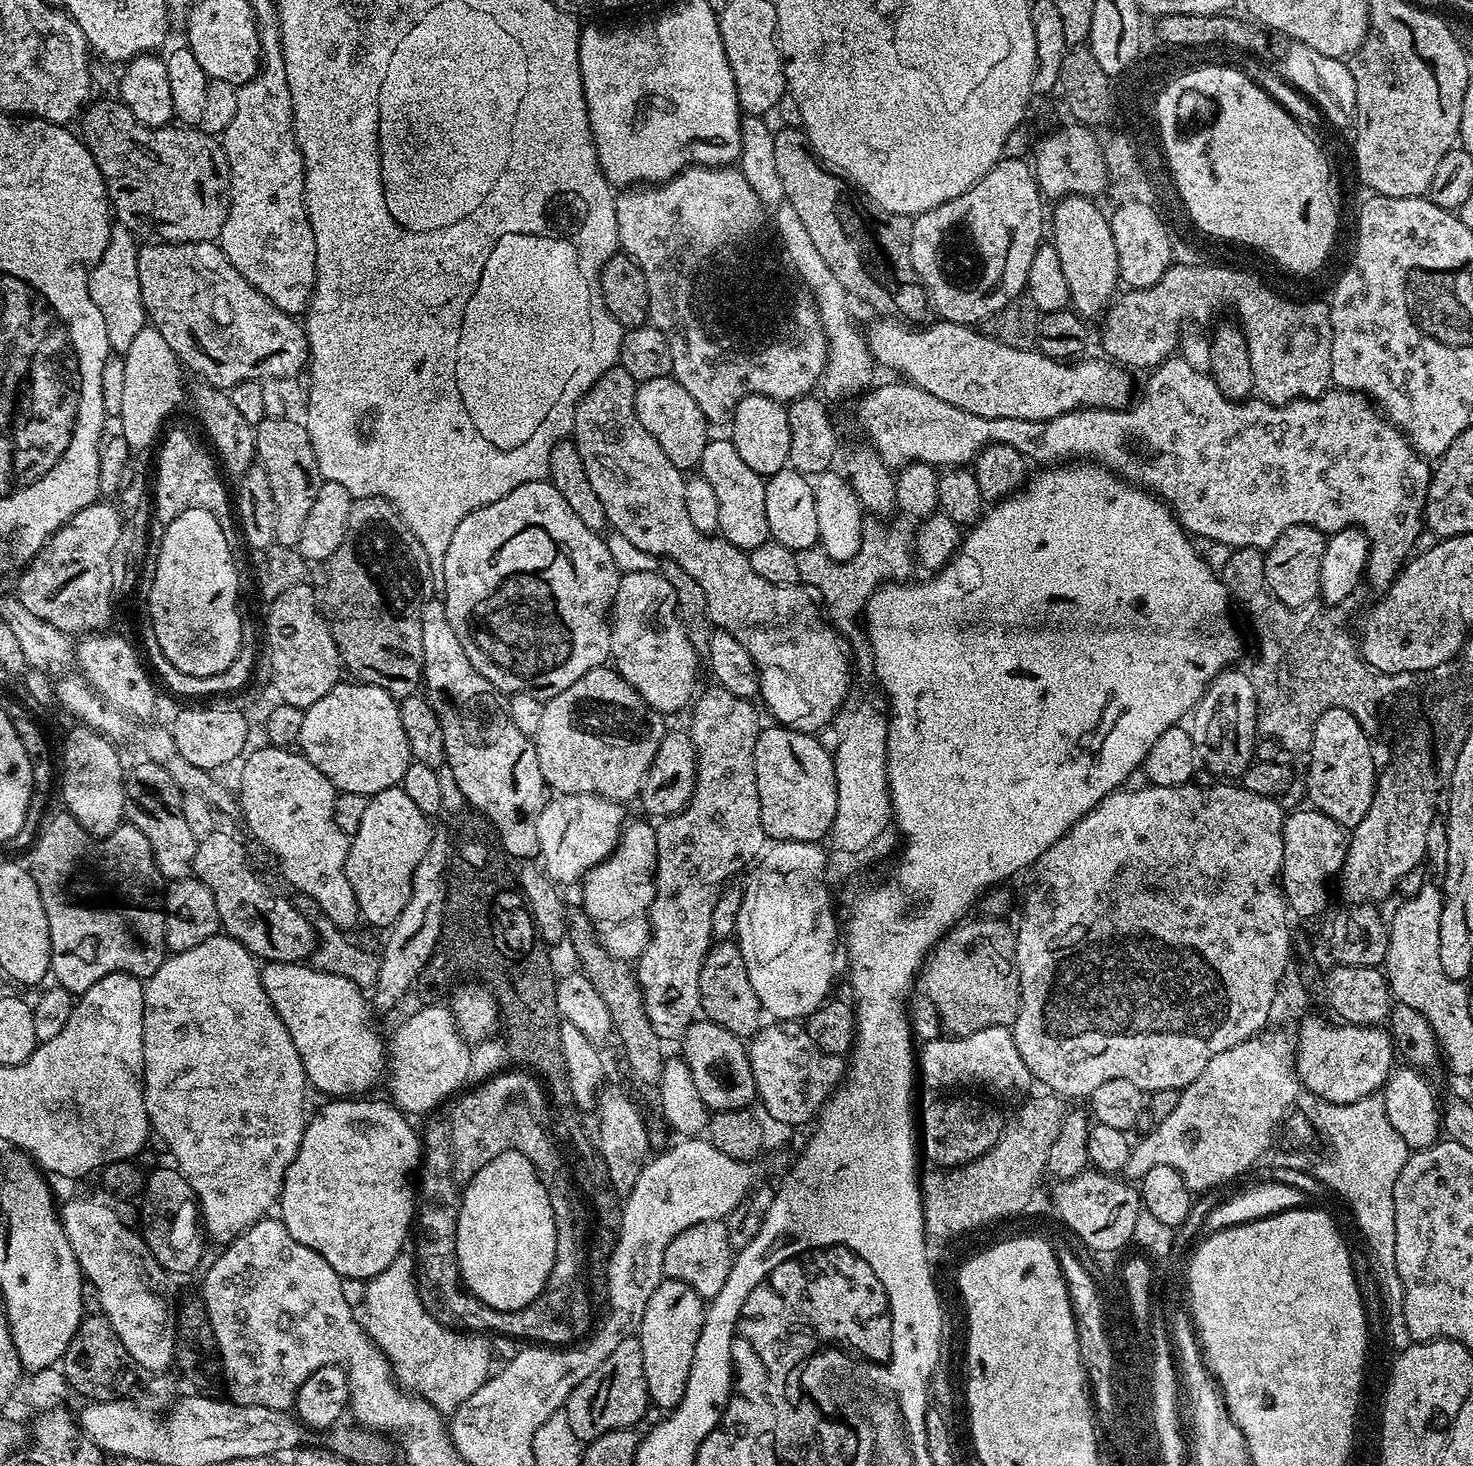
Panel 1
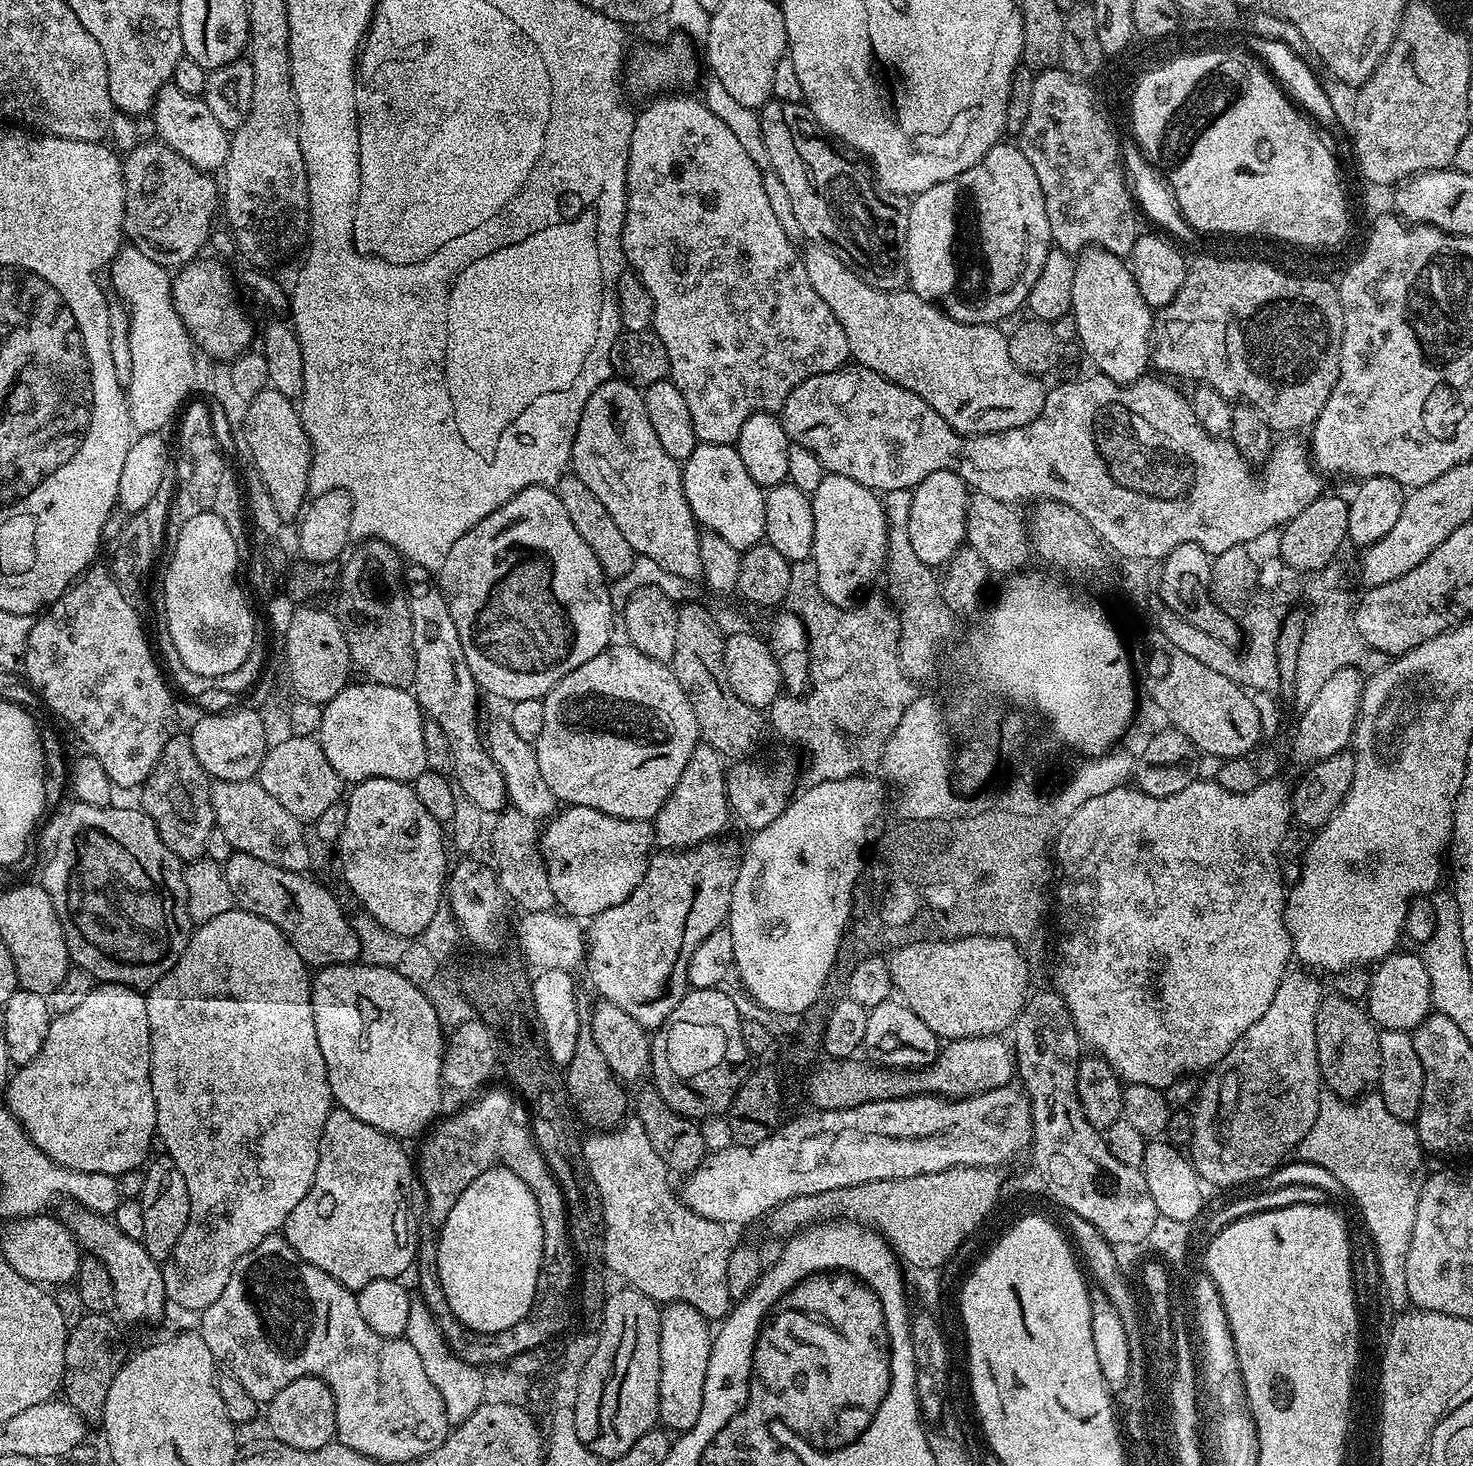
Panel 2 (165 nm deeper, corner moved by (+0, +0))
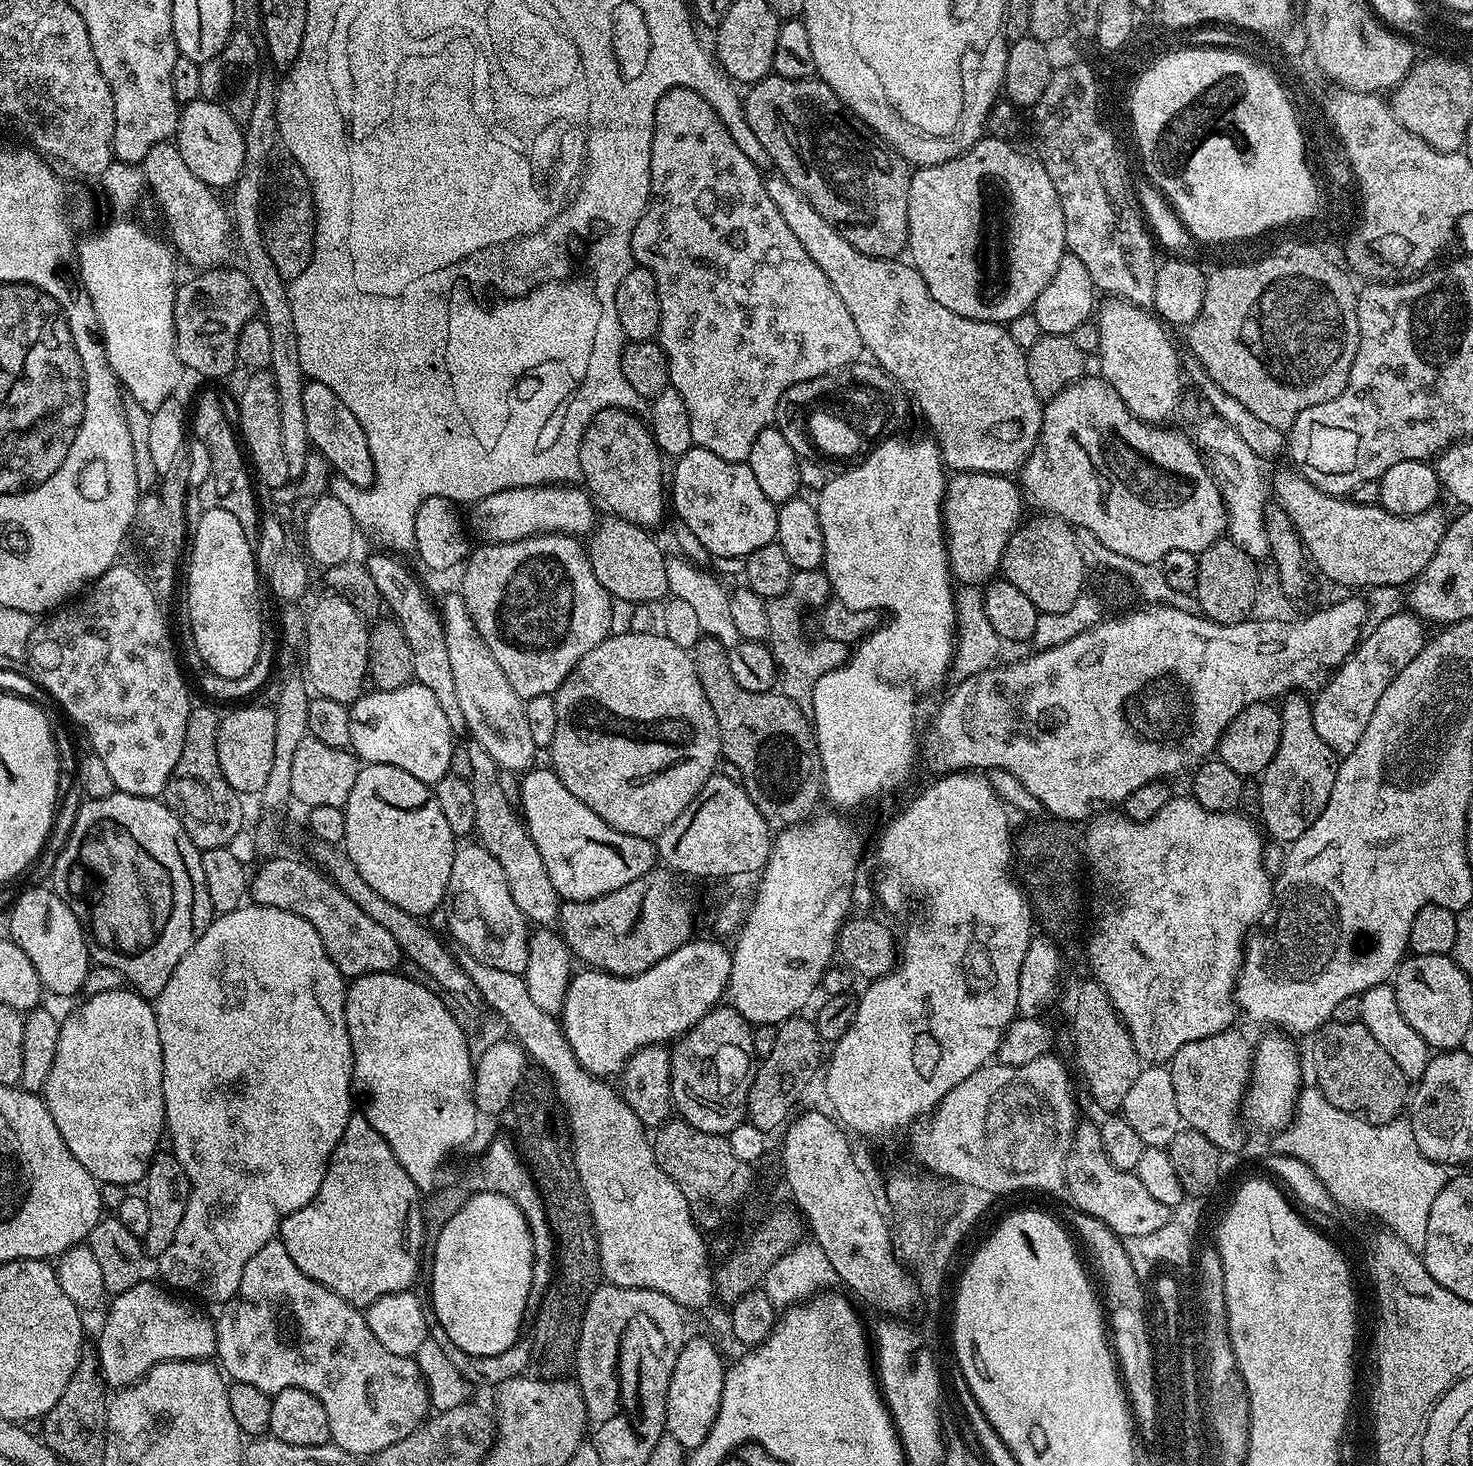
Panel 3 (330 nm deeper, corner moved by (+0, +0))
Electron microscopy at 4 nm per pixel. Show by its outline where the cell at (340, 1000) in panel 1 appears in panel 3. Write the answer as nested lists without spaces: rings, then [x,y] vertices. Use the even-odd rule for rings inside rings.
[[[399,971],[375,972],[374,974],[357,976],[347,985],[346,1030],[350,1034],[352,1053],[354,1054],[352,1079],[355,1087],[359,1089],[359,1091],[360,1088],[364,1091],[363,1116],[368,1119],[370,1126],[374,1126],[374,1130],[378,1130],[378,1134],[382,1134],[382,1138],[386,1138],[390,1150],[394,1150],[394,1158],[398,1158],[402,1170],[406,1170],[406,1174],[410,1174],[410,1178],[414,1181],[417,1188],[420,1189],[421,1193],[428,1194],[431,1188],[436,1186],[433,1177],[436,1176],[436,1168],[440,1168],[439,1160],[444,1157],[444,1152],[463,1149],[464,1140],[470,1139],[476,1132],[478,1113],[476,1103],[474,1102],[474,1094],[472,1093],[474,1052],[473,1049],[468,1046],[468,1032],[466,1028],[460,1024],[457,1013],[452,1013],[426,985],[419,984],[418,981],[411,980],[408,976],[400,975],[401,973]]]

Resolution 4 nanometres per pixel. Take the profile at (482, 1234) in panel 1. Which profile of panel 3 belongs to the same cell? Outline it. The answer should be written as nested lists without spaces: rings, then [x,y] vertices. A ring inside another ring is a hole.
[[[500,1193],[480,1194],[454,1220],[438,1238],[434,1251],[430,1273],[434,1313],[446,1338],[459,1349],[474,1356],[498,1356],[514,1347],[522,1336],[520,1323],[524,1320],[524,1312],[529,1311],[528,1296],[532,1293],[532,1235],[522,1210]]]

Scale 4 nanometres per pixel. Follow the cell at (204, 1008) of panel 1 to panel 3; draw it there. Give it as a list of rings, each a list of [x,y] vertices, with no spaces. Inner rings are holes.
[[[248,902],[229,912],[219,913],[208,923],[194,946],[182,954],[182,962],[174,966],[174,974],[170,974],[170,982],[166,982],[162,994],[154,997],[158,1042],[162,1042],[162,1098],[166,1136],[172,1139],[170,1151],[178,1158],[178,1162],[182,1162],[182,1170],[186,1170],[192,1187],[186,1214],[182,1214],[182,1223],[174,1234],[174,1242],[170,1242],[170,1246],[166,1246],[158,1258],[159,1279],[169,1289],[205,1305],[227,1304],[234,1298],[238,1282],[242,1282],[242,1270],[246,1262],[250,1262],[250,1258],[254,1258],[262,1246],[277,1239],[280,1223],[287,1216],[309,1204],[318,1194],[332,1151],[342,1138],[342,1130],[346,1130],[346,1122],[354,1115],[354,1054],[350,1034],[346,1030],[347,993],[345,976],[340,973],[338,966],[334,966],[330,954],[326,954],[326,946],[322,946],[322,938],[318,938],[318,930],[314,930],[306,918],[298,918],[298,914],[290,914],[286,910]]]

